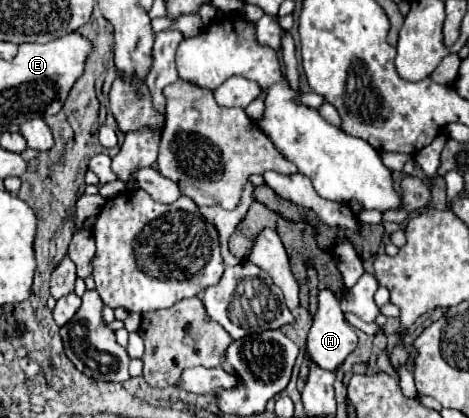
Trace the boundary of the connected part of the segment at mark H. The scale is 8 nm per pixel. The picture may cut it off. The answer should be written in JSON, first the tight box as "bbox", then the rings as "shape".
{"bbox":[306,289,358,369],"shape":[[[322,289],[318,293],[318,311],[314,315],[314,321],[308,331],[308,339],[306,339],[306,349],[312,361],[318,363],[322,369],[336,369],[356,349],[356,345],[358,345],[356,331],[346,321],[344,311],[340,307],[340,299],[330,289]]]}

